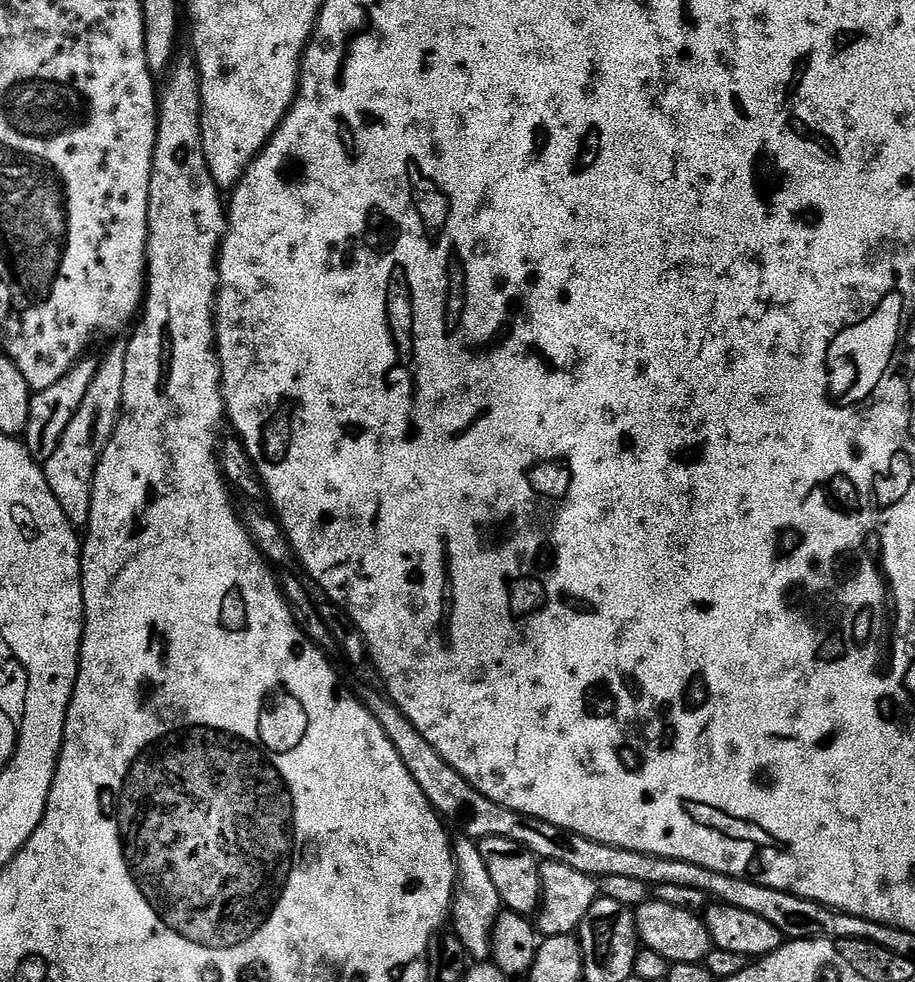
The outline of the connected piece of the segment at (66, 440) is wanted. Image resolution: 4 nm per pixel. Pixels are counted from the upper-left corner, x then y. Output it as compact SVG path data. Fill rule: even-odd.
M123 343L116 344L109 350L108 357L104 361L102 359L99 361L90 386L86 390L86 398L82 398L82 406L78 406L78 414L70 418L70 426L66 426L62 442L58 442L58 450L54 450L54 454L50 454L50 458L42 464L46 482L54 498L58 498L58 506L62 506L66 518L77 530L88 527L94 474L100 465L100 455L110 442L124 411L122 382L126 378L125 351Z

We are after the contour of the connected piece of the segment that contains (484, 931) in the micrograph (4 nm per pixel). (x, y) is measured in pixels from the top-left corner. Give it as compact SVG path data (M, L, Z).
M460 838L460 841L457 839L454 844L454 855L456 857L456 895L452 897L450 928L462 942L465 953L469 957L472 955L473 961L484 962L492 955L492 931L502 911L499 890L494 886L493 879L490 878L490 872L480 853L480 845L475 839Z

